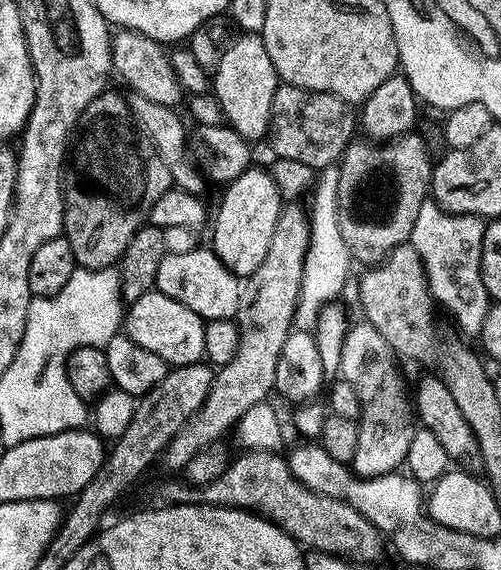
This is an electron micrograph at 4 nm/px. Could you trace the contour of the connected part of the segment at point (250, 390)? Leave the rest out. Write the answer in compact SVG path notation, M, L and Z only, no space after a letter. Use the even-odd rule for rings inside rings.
M289 203L282 208L275 235L271 235L271 247L267 247L267 255L263 263L259 263L259 271L244 278L235 318L239 331L235 359L214 372L207 399L203 399L199 411L183 423L175 439L167 443L159 461L169 469L184 471L199 451L222 440L226 436L224 433L228 434L251 407L266 400L268 393L274 392L275 366L279 364L279 351L283 351L283 343L294 326L293 316L297 310L303 263L309 246L309 218L306 210L301 210L299 206Z

